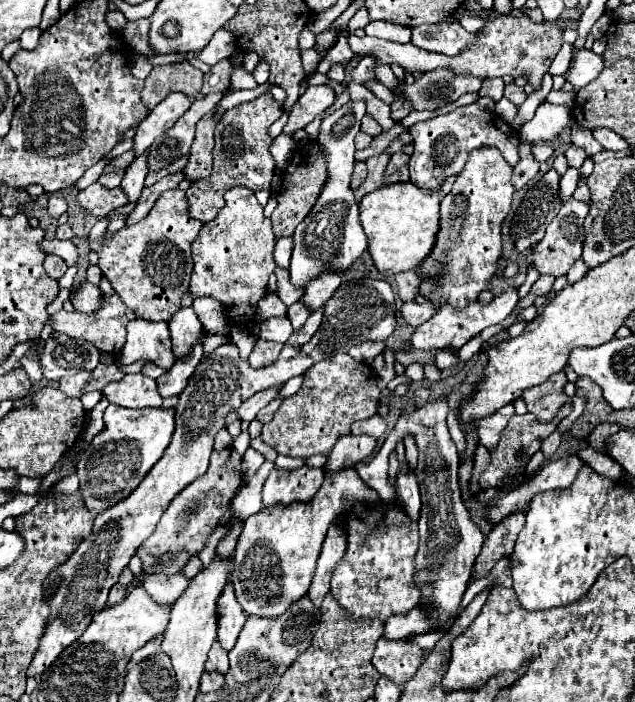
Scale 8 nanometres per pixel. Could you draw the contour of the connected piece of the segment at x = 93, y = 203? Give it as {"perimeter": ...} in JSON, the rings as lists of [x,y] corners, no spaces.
{"perimeter":[[[92,183],[84,191],[78,191],[76,201],[78,201],[78,205],[82,209],[86,209],[92,215],[96,215],[98,219],[106,217],[106,213],[110,209],[116,209],[116,207],[122,207],[122,205],[128,203],[128,199],[126,199],[126,195],[122,193],[120,187],[106,189],[100,183]]]}

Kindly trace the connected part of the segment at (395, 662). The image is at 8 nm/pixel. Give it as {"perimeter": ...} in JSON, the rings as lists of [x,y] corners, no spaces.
{"perimeter":[[[378,639],[376,651],[372,657],[372,665],[378,669],[380,675],[388,677],[396,685],[404,685],[420,667],[424,659],[424,649],[416,647],[410,641],[386,641]]]}

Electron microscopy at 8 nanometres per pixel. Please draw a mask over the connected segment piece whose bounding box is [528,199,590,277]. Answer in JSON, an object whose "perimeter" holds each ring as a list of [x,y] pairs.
{"perimeter":[[[568,199],[562,209],[558,211],[558,215],[552,219],[552,223],[546,227],[546,235],[544,239],[534,245],[532,253],[528,255],[528,263],[534,263],[540,273],[548,273],[548,275],[566,275],[568,269],[572,267],[572,263],[576,259],[580,259],[582,253],[582,243],[584,243],[584,219],[588,215],[590,209],[590,199],[588,201],[578,201],[578,199]]]}

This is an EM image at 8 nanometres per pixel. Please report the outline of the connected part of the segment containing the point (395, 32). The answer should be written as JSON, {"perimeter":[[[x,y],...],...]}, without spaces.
{"perimeter":[[[372,21],[364,27],[366,35],[388,39],[388,41],[398,41],[398,43],[408,43],[410,41],[410,29],[404,25],[388,23],[388,21]]]}

